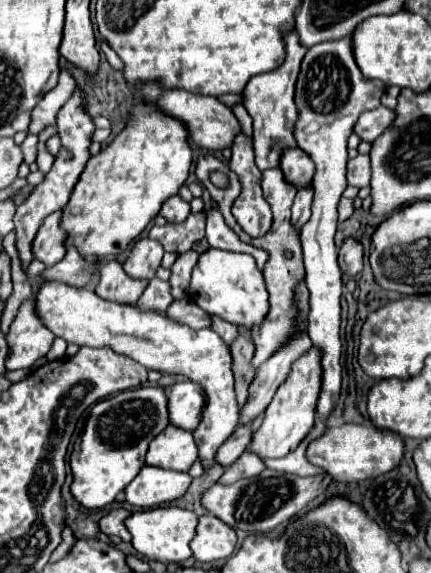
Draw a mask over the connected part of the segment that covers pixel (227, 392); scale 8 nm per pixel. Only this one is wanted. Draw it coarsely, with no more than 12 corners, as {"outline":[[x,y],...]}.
{"outline":[[42,283],[56,337],[110,347],[206,393],[204,467],[238,425],[230,351],[212,329]]}

